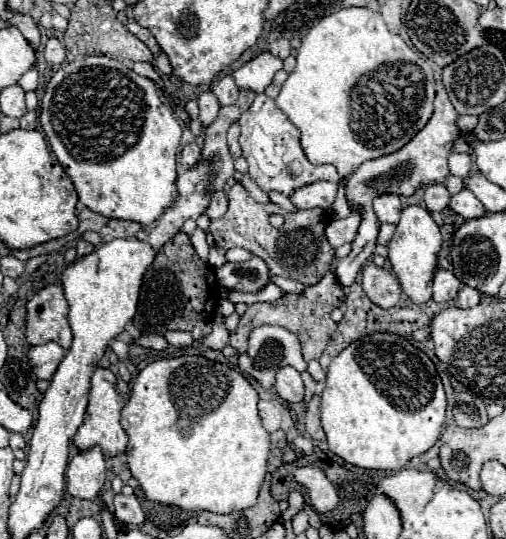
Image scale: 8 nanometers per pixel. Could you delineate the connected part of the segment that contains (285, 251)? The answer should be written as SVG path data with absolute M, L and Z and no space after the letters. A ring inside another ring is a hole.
M242 183L232 185L232 189L228 193L228 201L230 201L230 207L224 213L224 217L214 219L210 223L210 231L212 231L218 247L248 249L268 263L272 275L288 277L288 279L300 281L304 285L318 283L322 279L322 275L326 275L326 271L330 271L336 251L334 251L334 247L330 247L330 243L326 243L324 231L330 223L330 217L324 209L306 209L306 211L298 209L294 213L288 213L274 203L254 201L246 193ZM272 213L280 213L284 217L282 229L274 229L268 223L268 215L272 215Z

